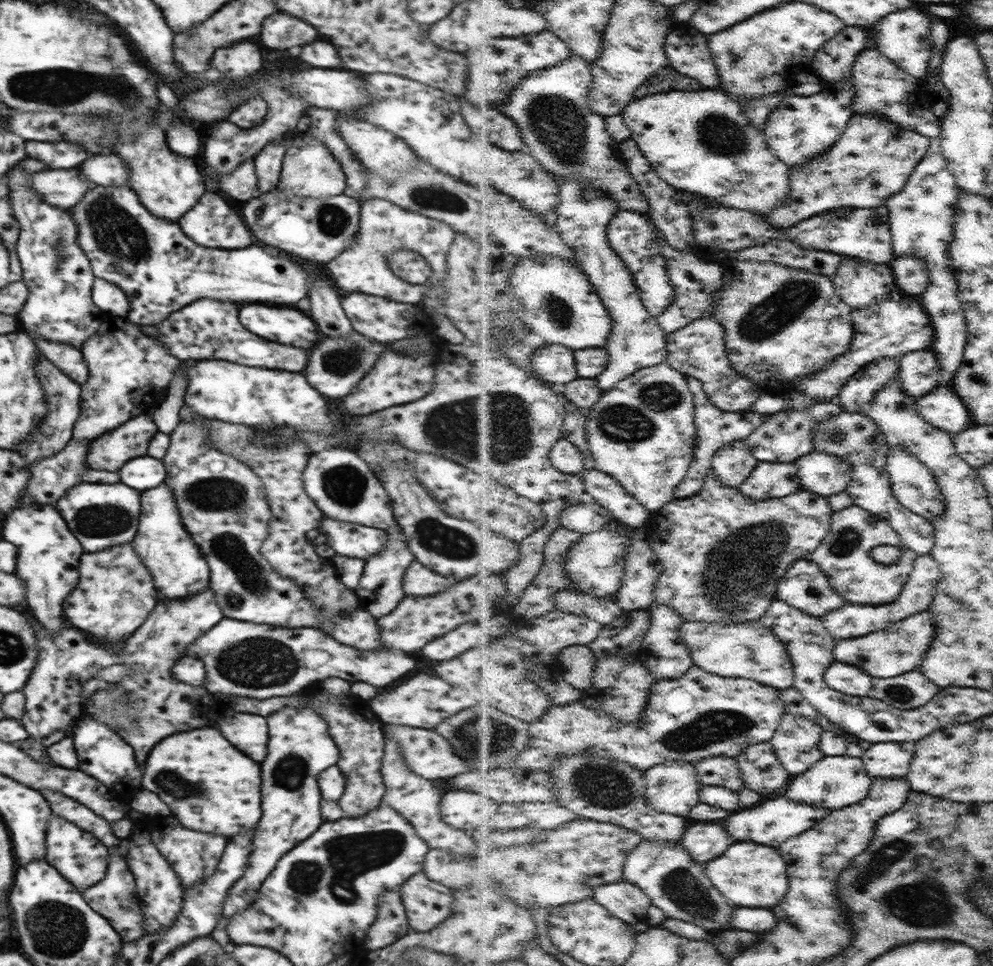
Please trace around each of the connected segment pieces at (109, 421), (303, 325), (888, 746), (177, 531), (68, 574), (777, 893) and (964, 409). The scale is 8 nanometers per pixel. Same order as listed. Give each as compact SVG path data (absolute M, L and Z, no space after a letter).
M125 317L113 318L112 326L103 324L100 330L82 343L81 353L90 378L81 385L80 414L73 424L76 440L102 436L122 422L144 414L144 404L160 388L164 390L164 386L169 386L182 362L174 358L162 342L143 334L139 325Z
M246 304L240 308L239 314L246 330L272 342L308 350L315 346L321 336L316 324L306 314L292 308Z
M918 741L906 743L874 743L874 747L863 754L863 759L870 771L870 776L872 776L874 780L878 780L878 778L894 778L894 780L898 780L898 778L908 778L914 757L916 757L918 744Z
M164 483L164 486L157 486L156 488L141 492L139 525L136 536L131 543L142 564L145 565L152 575L160 602L166 598L182 599L202 592L203 588L209 586L209 566L204 555L201 553L201 549L192 540L190 533L184 528L171 488Z
M32 503L15 508L3 522L2 536L6 542L11 542L18 547L17 561L15 564L15 575L22 581L25 588L25 599L27 608L32 612L41 625L44 625L53 635L61 633L64 628L71 628L66 624L62 602L72 592L72 588L78 582L78 566L81 554L85 552L81 542L70 532L67 522L62 518L60 512L46 504Z
M738 842L726 856L707 863L707 872L713 883L726 894L726 898L734 906L760 906L760 908L772 908L784 902L786 894L790 892L790 873L788 862L784 856L770 846L758 844L758 842Z
M937 385L933 394L918 400L917 407L930 424L951 436L966 431L975 424L969 407L948 385Z

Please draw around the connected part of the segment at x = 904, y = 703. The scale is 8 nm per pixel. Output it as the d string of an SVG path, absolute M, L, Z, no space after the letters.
M918 670L896 678L877 678L874 696L893 707L916 711L936 698L940 690L941 687Z

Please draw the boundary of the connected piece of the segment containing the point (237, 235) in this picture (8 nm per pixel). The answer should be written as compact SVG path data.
M205 191L190 210L181 216L177 222L180 228L195 244L205 248L232 248L242 249L254 242L254 236L250 229L242 222L242 218L228 206L228 202L222 199L218 192Z

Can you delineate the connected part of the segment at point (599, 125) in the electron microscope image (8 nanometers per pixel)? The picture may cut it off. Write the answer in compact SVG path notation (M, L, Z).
M573 55L558 66L534 71L526 76L520 85L510 90L509 100L502 109L520 125L528 150L555 176L581 178L587 186L607 190L621 205L620 210L630 209L651 216L651 200L622 158L622 143L616 142L608 132L611 127L608 117L593 111L591 107L590 93L594 83L593 65L584 57Z

